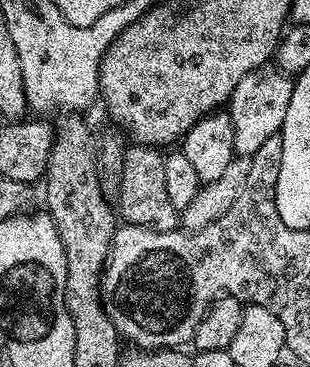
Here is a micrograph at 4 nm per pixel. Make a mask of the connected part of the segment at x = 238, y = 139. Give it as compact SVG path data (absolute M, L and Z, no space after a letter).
M267 65L257 67L248 73L236 85L230 94L228 114L232 133L234 134L234 154L238 157L249 157L268 141L268 137L279 134L282 130L284 113L288 113L288 101L292 101L294 79L289 74L283 73L277 66Z

